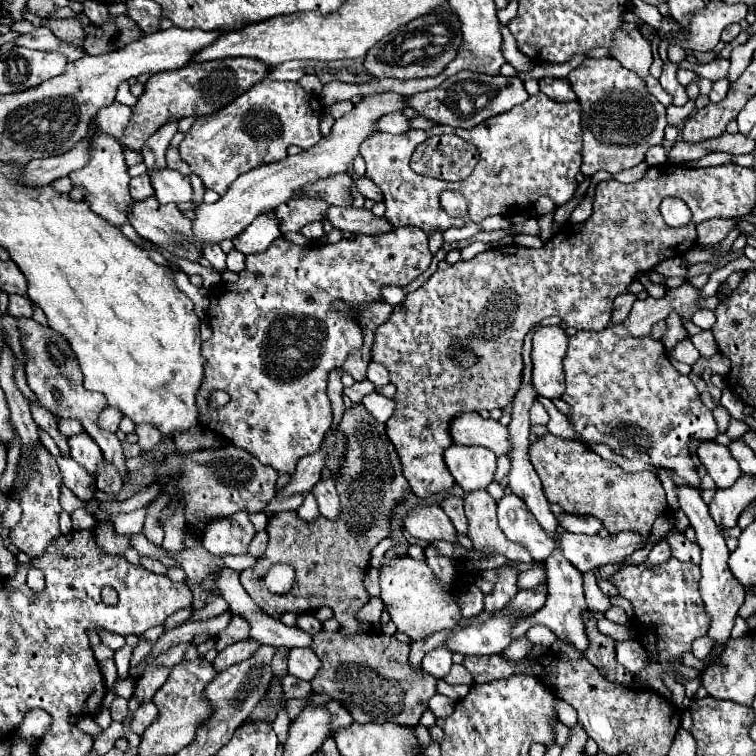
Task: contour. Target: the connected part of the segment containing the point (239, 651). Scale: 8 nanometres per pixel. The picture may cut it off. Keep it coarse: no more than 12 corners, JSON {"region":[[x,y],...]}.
{"region":[[249,639],[233,643],[215,657],[213,669],[251,657],[259,643]]}

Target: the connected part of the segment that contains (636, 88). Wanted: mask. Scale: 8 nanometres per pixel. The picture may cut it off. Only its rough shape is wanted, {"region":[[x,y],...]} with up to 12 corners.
{"region":[[617,59],[567,79],[581,103],[585,177],[663,141],[665,107]]}

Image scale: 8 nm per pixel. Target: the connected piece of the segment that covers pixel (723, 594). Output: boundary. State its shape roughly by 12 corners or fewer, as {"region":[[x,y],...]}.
{"region":[[677,487],[701,547],[701,597],[713,663],[745,599],[729,549],[697,489]]}

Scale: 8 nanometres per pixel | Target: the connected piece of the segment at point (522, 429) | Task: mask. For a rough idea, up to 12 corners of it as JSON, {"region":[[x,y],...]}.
{"region":[[531,383],[515,393],[511,423],[511,491],[527,503],[539,525],[559,541],[541,481],[529,463]]}

